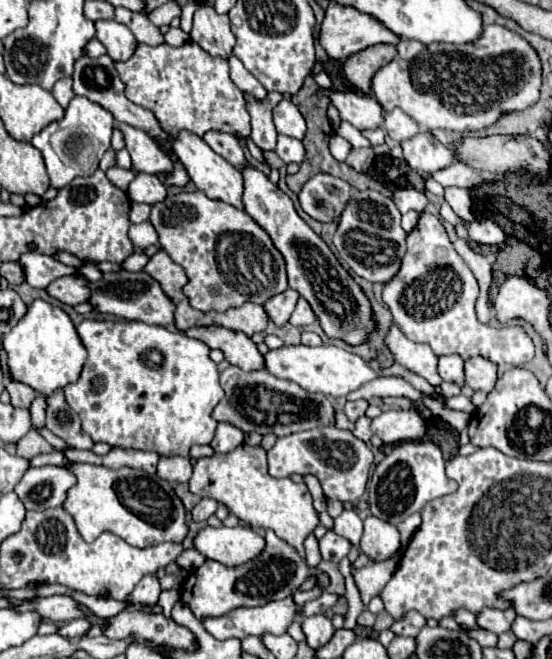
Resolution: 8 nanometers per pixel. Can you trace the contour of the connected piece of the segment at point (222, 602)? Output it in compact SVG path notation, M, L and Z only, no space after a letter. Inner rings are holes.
M267 530L265 540L267 540L265 550L251 562L245 562L241 566L225 566L207 560L201 568L191 572L181 584L183 604L187 604L197 618L205 618L205 616L223 616L241 606L265 606L265 602L285 598L293 598L297 606L303 606L305 602L315 600L325 592L325 588L331 582L325 572L307 566L307 562L297 554L297 550L289 546L285 540L277 538L273 530ZM309 576L317 578L315 586L311 590L301 590L301 584Z

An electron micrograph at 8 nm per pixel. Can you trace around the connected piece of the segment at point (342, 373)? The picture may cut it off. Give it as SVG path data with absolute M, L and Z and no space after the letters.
M283 346L281 350L271 350L265 354L265 364L271 374L291 380L309 392L321 392L325 396L347 396L349 392L361 388L365 382L377 378L377 374L363 358L337 346Z

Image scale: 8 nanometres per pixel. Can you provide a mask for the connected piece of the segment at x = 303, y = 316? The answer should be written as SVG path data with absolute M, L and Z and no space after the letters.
M299 298L289 322L293 326L309 326L309 324L315 322L315 314L313 314L313 310L311 310L311 306L309 306L309 302L305 298Z

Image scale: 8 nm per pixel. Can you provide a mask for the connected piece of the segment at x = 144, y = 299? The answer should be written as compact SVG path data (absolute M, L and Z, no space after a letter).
M111 272L105 274L97 286L89 282L91 304L103 314L113 314L125 320L141 320L153 326L167 326L175 322L175 302L161 290L161 284L147 272Z

